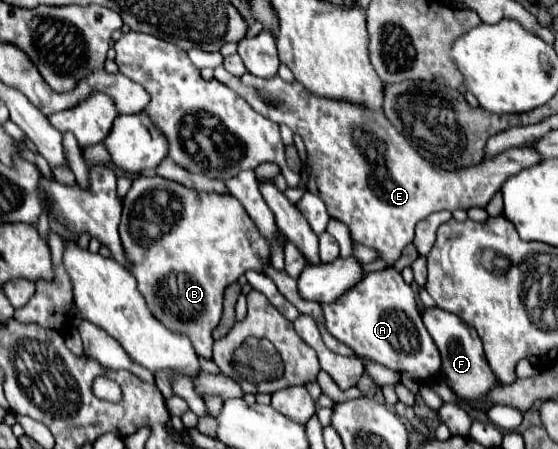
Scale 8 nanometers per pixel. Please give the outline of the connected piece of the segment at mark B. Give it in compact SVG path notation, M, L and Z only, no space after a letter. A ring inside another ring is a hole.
M157 175L135 177L129 193L123 199L123 219L119 233L125 253L133 263L131 273L135 275L139 291L147 299L153 315L157 315L157 319L161 319L165 327L187 335L195 351L201 357L211 359L211 333L219 325L223 313L223 291L249 269L263 273L267 267L265 263L271 261L271 247L247 215L245 207L231 195L217 195L207 191L199 193Z

